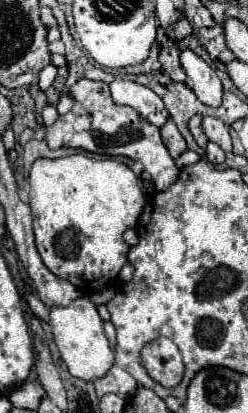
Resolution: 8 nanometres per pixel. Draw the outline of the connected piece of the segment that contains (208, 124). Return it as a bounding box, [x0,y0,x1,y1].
[202,117,232,153]

